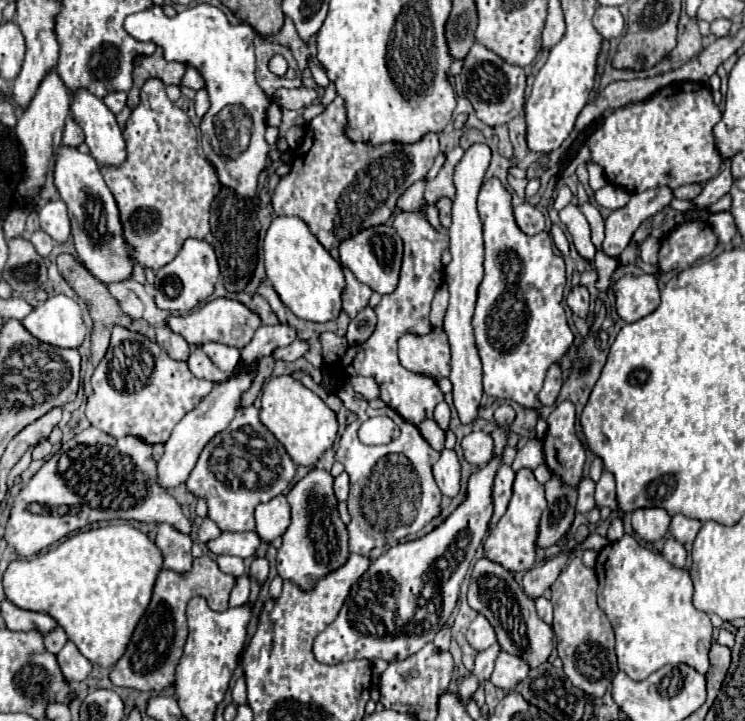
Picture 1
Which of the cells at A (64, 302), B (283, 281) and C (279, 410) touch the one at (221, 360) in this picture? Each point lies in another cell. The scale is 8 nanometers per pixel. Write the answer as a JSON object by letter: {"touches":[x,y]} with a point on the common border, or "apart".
{"A":"apart","B":"apart","C":"apart"}

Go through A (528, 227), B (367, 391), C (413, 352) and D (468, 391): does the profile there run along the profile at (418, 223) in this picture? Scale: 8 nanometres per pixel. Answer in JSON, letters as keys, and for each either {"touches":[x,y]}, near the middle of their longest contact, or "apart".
{"A":"apart","B":{"touches":[370,378]},"C":{"touches":[403,365]},"D":{"touches":[448,238]}}

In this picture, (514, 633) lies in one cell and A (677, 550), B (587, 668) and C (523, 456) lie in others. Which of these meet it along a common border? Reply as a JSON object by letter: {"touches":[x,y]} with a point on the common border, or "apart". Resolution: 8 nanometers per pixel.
{"A":"apart","B":{"touches":[554,635]},"C":"apart"}

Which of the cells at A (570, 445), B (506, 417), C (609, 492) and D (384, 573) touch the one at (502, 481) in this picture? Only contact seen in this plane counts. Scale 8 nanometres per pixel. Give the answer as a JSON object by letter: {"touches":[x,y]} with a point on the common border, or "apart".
{"A":"apart","B":"apart","C":"apart","D":{"touches":[492,493]}}

